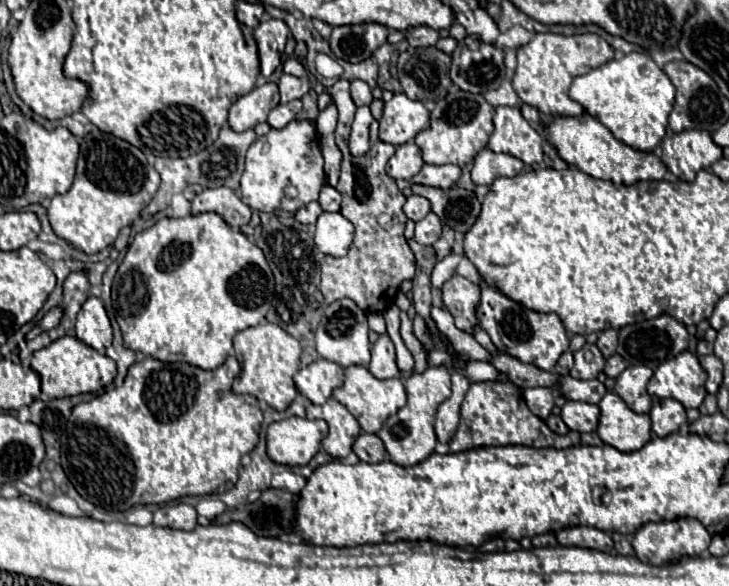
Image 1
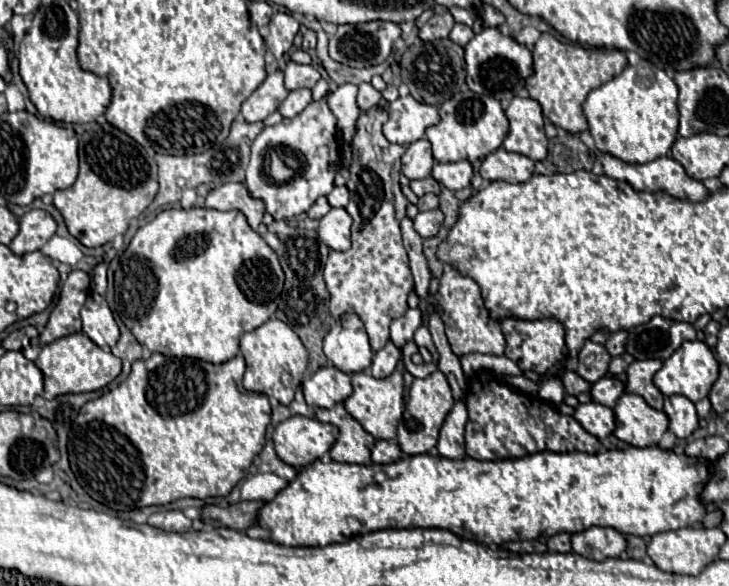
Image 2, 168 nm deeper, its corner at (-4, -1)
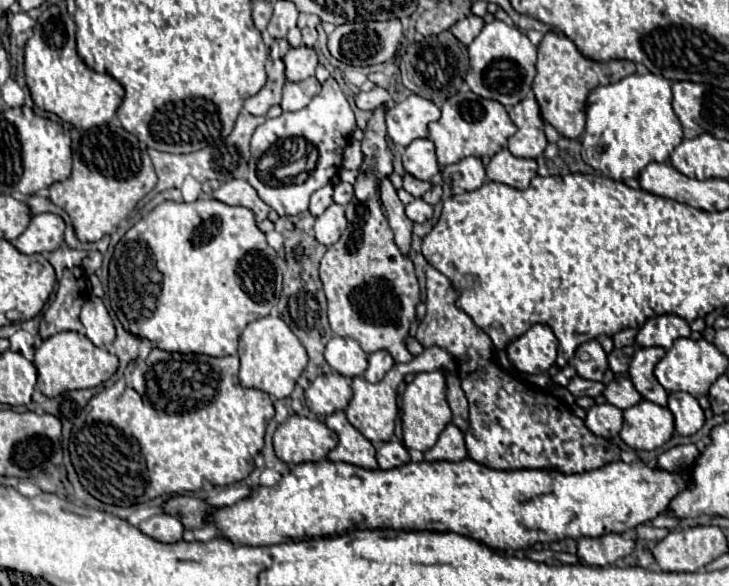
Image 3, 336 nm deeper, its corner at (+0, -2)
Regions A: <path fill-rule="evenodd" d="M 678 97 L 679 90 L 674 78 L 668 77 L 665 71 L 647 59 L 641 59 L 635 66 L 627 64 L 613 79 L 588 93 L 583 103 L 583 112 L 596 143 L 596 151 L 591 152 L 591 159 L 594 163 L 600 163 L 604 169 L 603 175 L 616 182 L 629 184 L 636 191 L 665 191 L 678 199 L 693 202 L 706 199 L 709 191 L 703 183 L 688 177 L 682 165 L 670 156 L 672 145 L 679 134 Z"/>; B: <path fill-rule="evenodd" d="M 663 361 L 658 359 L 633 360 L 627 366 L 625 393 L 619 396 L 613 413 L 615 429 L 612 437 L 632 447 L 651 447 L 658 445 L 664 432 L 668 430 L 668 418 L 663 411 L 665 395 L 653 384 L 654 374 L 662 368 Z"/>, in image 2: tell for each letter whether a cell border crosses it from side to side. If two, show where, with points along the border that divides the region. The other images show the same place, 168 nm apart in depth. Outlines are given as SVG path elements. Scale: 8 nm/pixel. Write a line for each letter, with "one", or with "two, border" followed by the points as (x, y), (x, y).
A: two, border (596, 150), (609, 152), (628, 162), (641, 163), (658, 156), (669, 155)
B: two, border (625, 393), (637, 394), (647, 404), (662, 410)

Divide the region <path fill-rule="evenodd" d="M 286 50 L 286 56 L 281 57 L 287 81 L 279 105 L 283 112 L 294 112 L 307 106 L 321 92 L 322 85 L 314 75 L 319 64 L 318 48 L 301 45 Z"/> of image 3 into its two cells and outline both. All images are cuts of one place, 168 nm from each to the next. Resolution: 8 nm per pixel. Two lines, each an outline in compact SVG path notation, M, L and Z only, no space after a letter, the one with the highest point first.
M298 46L298 48L286 48L286 56L282 55L285 65L287 81L300 82L306 77L315 76L315 70L319 64L317 56L318 48L312 46Z
M315 76L306 77L306 80L300 82L286 81L279 105L283 112L301 110L321 92L321 89L322 85Z

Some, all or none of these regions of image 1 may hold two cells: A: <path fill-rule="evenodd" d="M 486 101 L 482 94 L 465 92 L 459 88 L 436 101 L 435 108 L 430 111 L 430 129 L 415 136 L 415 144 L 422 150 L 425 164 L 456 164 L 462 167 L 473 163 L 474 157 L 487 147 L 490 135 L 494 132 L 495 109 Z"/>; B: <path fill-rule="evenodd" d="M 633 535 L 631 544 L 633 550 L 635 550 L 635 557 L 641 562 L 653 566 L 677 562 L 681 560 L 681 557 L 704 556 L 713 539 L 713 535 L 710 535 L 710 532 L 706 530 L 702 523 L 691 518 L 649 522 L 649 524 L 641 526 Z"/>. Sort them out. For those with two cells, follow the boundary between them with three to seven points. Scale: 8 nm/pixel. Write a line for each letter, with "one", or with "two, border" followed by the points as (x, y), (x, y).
A: one
B: one

